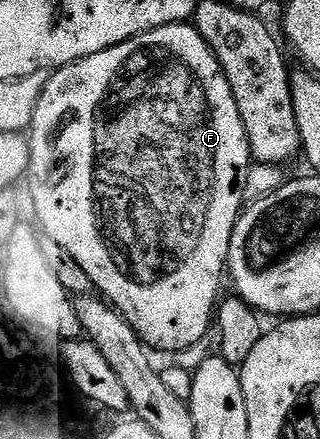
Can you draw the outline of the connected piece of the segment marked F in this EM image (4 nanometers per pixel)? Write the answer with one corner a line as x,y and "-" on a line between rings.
188,22
167,24
55,69
49,75
48,85
44,87
42,98
38,98
38,106
32,115
28,149
30,162
26,185
32,191
32,204
41,224
39,227
42,230
44,227
47,239
58,242
58,246
62,246
66,254
82,266
93,289
123,316
149,349
184,352
194,347
207,334
208,327
211,329
214,324
214,313
221,295
220,279
225,279
228,267
230,238
240,213
246,207
246,178
254,163
250,142
246,138
246,126
242,126
242,114
238,114
238,102
234,102
230,82
226,82
226,74
202,34
198,34
196,27

